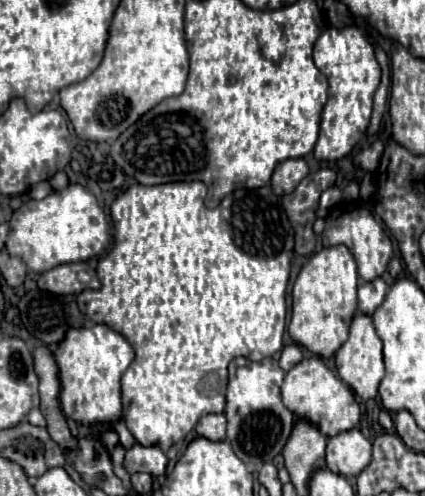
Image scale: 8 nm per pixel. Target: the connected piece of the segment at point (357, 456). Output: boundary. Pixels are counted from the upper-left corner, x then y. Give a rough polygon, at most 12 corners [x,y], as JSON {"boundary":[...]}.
{"boundary":[[350,429],[328,439],[326,467],[354,477],[372,443]]}

